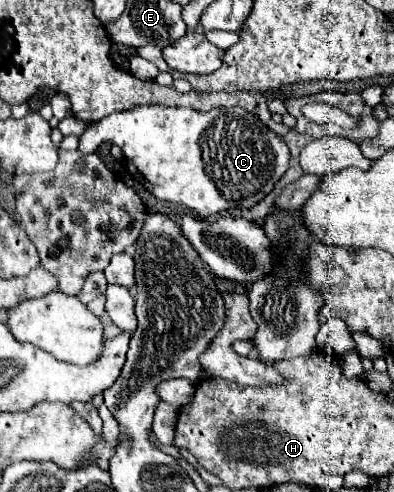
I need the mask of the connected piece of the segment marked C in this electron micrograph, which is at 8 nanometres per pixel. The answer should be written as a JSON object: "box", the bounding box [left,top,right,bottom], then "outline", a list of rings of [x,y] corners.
{"box":[79,106,289,218],"outline":[[[135,106],[127,112],[115,112],[113,116],[87,124],[79,150],[86,154],[93,153],[106,141],[117,144],[123,150],[125,160],[133,164],[133,168],[151,184],[151,192],[157,198],[183,204],[189,210],[195,210],[201,218],[229,208],[253,208],[275,188],[289,168],[289,148],[285,142],[257,116],[251,116],[251,112],[239,106],[211,108],[207,112],[195,112],[182,107]]]}

